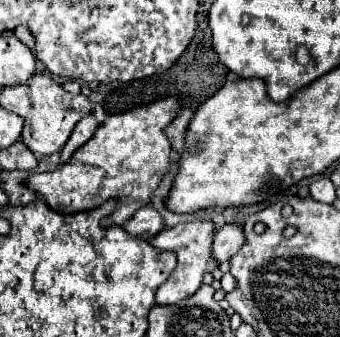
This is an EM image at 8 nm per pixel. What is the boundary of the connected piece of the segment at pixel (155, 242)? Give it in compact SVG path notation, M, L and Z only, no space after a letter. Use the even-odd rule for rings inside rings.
M191 221L191 223L179 223L171 229L163 229L157 233L149 243L161 251L173 251L177 255L177 267L169 275L169 279L157 289L155 293L155 303L157 305L173 305L179 303L181 299L193 295L201 287L201 279L205 271L213 271L217 263L211 257L211 245L213 245L213 235L215 227L209 221Z

